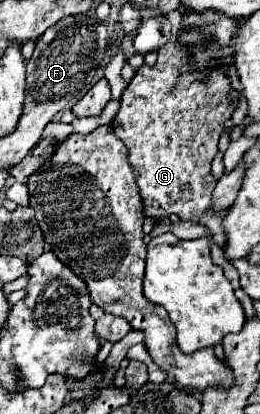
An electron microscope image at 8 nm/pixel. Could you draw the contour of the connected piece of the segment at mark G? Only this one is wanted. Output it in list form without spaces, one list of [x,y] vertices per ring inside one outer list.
[[[168,41],[164,47],[160,47],[158,61],[152,67],[142,65],[136,71],[134,79],[122,93],[120,111],[116,119],[112,121],[116,137],[130,151],[132,167],[140,171],[138,187],[144,201],[144,215],[150,219],[166,219],[172,213],[176,213],[184,221],[200,223],[208,227],[212,241],[220,249],[224,249],[222,221],[228,209],[218,211],[218,213],[212,211],[212,191],[214,191],[216,179],[212,177],[210,163],[218,153],[218,139],[224,133],[224,123],[232,117],[236,109],[236,103],[228,99],[228,91],[232,91],[232,85],[230,85],[230,77],[224,71],[200,73],[192,69],[188,65],[188,55],[182,43]]]

